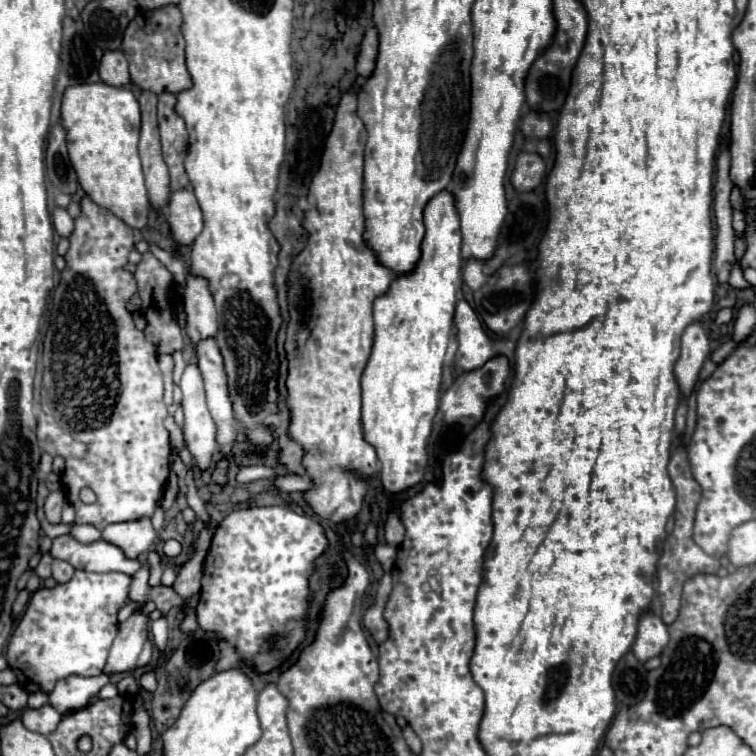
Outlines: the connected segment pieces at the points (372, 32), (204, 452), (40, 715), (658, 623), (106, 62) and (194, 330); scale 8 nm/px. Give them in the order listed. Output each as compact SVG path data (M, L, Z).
M368 28L364 32L362 44L360 44L360 52L356 56L356 72L360 76L370 76L370 72L374 70L374 60L378 54L378 32L376 28Z
M188 364L182 380L182 410L184 410L184 438L188 450L200 468L210 468L212 456L216 454L216 428L206 408L204 384L196 364Z
M50 704L36 708L36 710L26 708L22 714L22 722L26 724L26 728L30 728L32 732L44 734L44 736L56 730L60 718L62 718L62 714L58 710L54 710Z
M648 610L640 616L638 636L632 646L632 652L634 652L634 656L638 656L638 660L646 662L648 658L660 656L662 650L666 648L668 640L670 640L668 626L662 622L662 618L658 614Z
M120 50L106 52L100 62L100 78L110 86L126 86L130 82L128 62Z
M186 268L186 290L184 290L184 308L186 308L186 332L194 340L202 336L214 336L218 330L214 298L210 294L208 282L204 276L194 276Z

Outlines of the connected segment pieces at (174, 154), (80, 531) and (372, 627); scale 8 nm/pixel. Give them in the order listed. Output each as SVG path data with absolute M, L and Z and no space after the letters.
M170 92L158 94L158 126L162 138L162 154L170 168L172 190L188 188L190 180L184 170L184 156L188 148L188 132L184 120L176 114L176 96Z
M88 524L70 528L70 534L72 534L74 540L78 540L80 544L92 544L92 542L96 542L96 540L100 538L100 532L98 532L94 526L88 526Z
M372 606L366 610L364 614L364 628L374 636L374 640L380 644L382 640L386 640L388 636L388 624L382 616L382 608L380 606Z

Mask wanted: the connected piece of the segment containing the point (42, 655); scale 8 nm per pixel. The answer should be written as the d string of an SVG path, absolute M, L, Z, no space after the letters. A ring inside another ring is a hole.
M76 570L74 578L66 584L58 584L56 588L48 590L36 590L30 598L30 604L22 616L22 620L18 622L10 644L8 644L8 664L12 668L12 672L18 678L18 684L26 690L26 684L30 688L38 688L46 694L52 692L54 684L66 676L78 674L78 676L98 676L104 670L112 640L118 632L118 620L116 614L118 610L128 604L128 586L130 586L130 576L120 574L120 572L110 572L110 574L94 574L94 572L84 572L84 570ZM78 620L78 634L74 632L76 628L72 626Z

